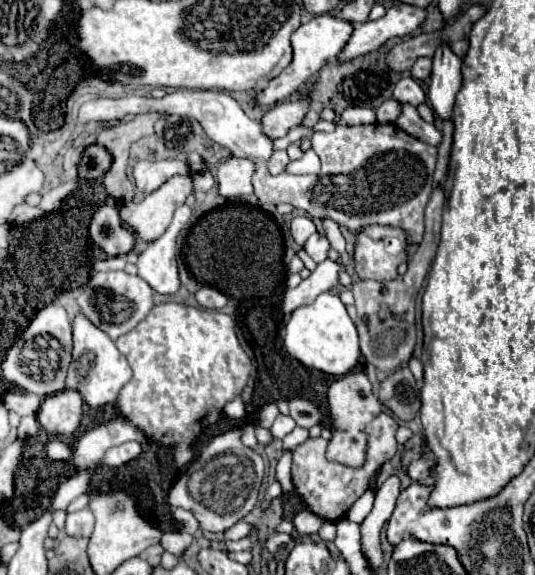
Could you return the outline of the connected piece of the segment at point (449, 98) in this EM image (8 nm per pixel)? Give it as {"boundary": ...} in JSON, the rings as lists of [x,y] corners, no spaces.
{"boundary":[[[441,45],[433,57],[433,73],[429,83],[429,103],[441,121],[451,119],[455,95],[461,89],[463,61],[447,47]]]}

